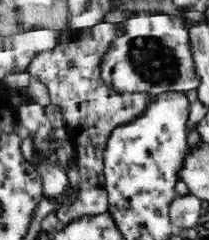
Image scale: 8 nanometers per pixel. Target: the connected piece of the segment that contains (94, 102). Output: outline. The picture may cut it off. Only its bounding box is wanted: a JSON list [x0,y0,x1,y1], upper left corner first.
[28,22,153,223]

